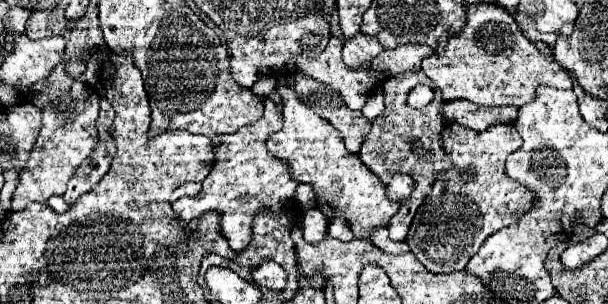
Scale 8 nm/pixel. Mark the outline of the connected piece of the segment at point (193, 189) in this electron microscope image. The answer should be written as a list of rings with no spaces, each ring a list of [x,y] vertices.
[[[188,182],[188,184],[182,184],[180,188],[176,188],[170,196],[170,203],[175,202],[181,196],[195,196],[200,192],[200,184],[198,182]]]

